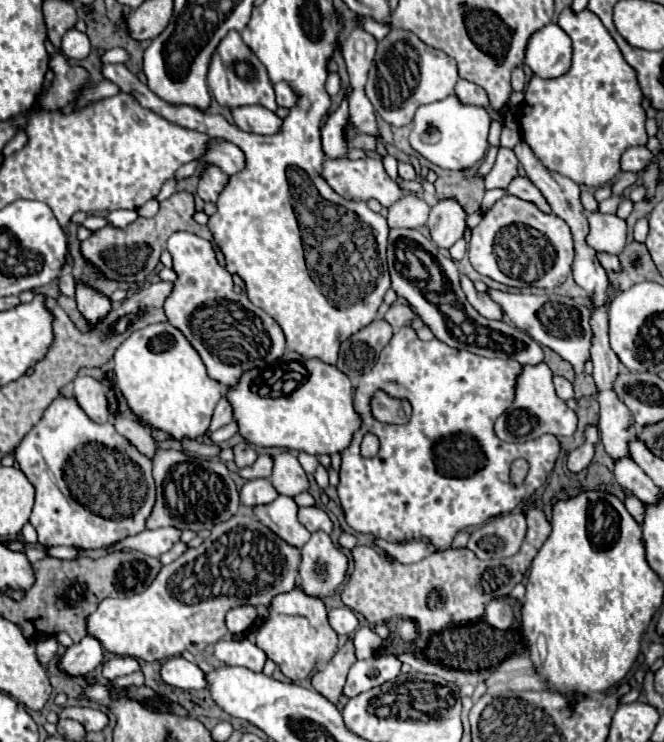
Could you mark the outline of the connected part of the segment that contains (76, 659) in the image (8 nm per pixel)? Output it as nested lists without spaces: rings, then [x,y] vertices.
[[[92,636],[82,638],[82,642],[72,644],[58,660],[58,668],[66,676],[86,676],[104,660],[104,650],[100,642]]]

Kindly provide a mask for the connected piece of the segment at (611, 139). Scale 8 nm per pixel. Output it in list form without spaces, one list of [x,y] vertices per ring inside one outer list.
[[[570,8],[560,14],[558,26],[572,38],[572,68],[568,74],[552,80],[534,76],[526,86],[524,110],[520,114],[522,138],[530,144],[532,152],[542,160],[548,170],[568,176],[576,184],[602,186],[608,184],[620,172],[620,156],[630,146],[646,146],[648,136],[644,130],[646,114],[640,106],[642,92],[636,82],[636,72],[622,58],[610,32],[604,28],[600,18],[590,10],[574,14]]]

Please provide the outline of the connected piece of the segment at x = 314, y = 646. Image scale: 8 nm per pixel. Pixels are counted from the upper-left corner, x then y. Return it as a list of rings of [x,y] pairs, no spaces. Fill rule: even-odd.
[[[294,588],[286,594],[276,594],[268,606],[268,616],[256,634],[256,646],[276,662],[282,674],[294,682],[310,676],[318,662],[328,662],[338,650],[338,634],[328,622],[328,610],[322,598],[308,596],[302,588]]]

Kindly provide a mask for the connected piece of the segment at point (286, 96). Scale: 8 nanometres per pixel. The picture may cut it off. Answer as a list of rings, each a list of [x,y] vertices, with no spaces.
[[[288,82],[274,84],[274,90],[276,90],[276,102],[278,102],[278,106],[284,106],[284,108],[294,108],[296,106],[298,92]]]

